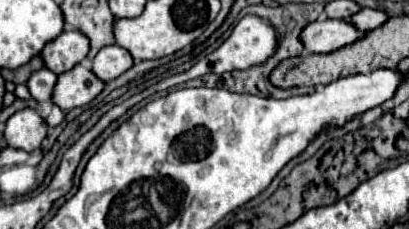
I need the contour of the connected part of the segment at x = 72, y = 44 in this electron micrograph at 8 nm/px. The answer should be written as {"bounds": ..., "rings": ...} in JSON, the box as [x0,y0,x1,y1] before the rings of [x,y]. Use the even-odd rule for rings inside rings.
{"bounds":[41,32,89,74],"rings":[[[63,32],[59,38],[49,42],[41,56],[45,66],[55,74],[69,72],[75,64],[79,64],[89,54],[89,38],[81,32]]]}

